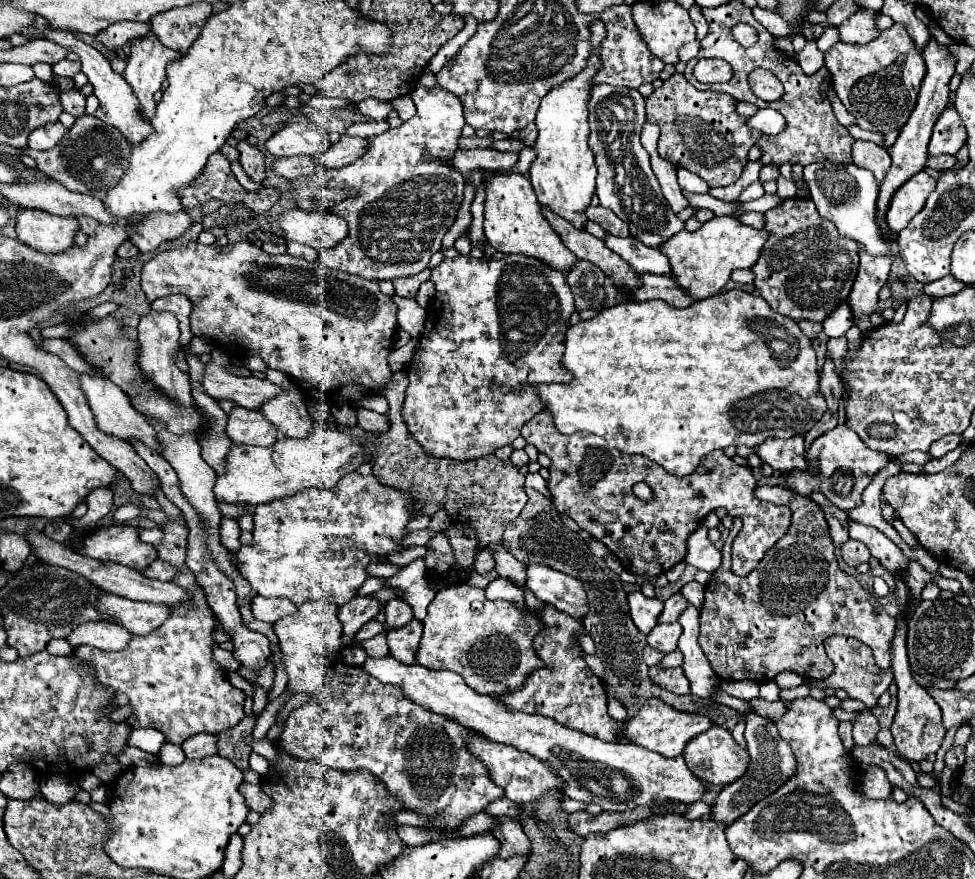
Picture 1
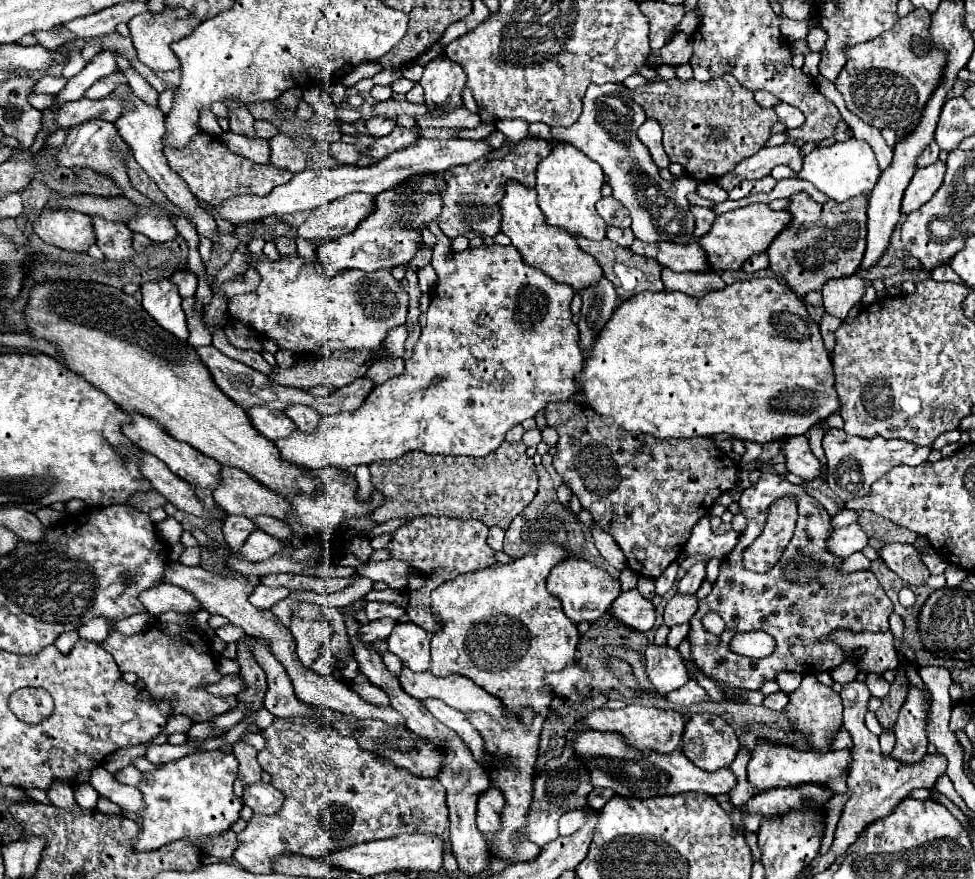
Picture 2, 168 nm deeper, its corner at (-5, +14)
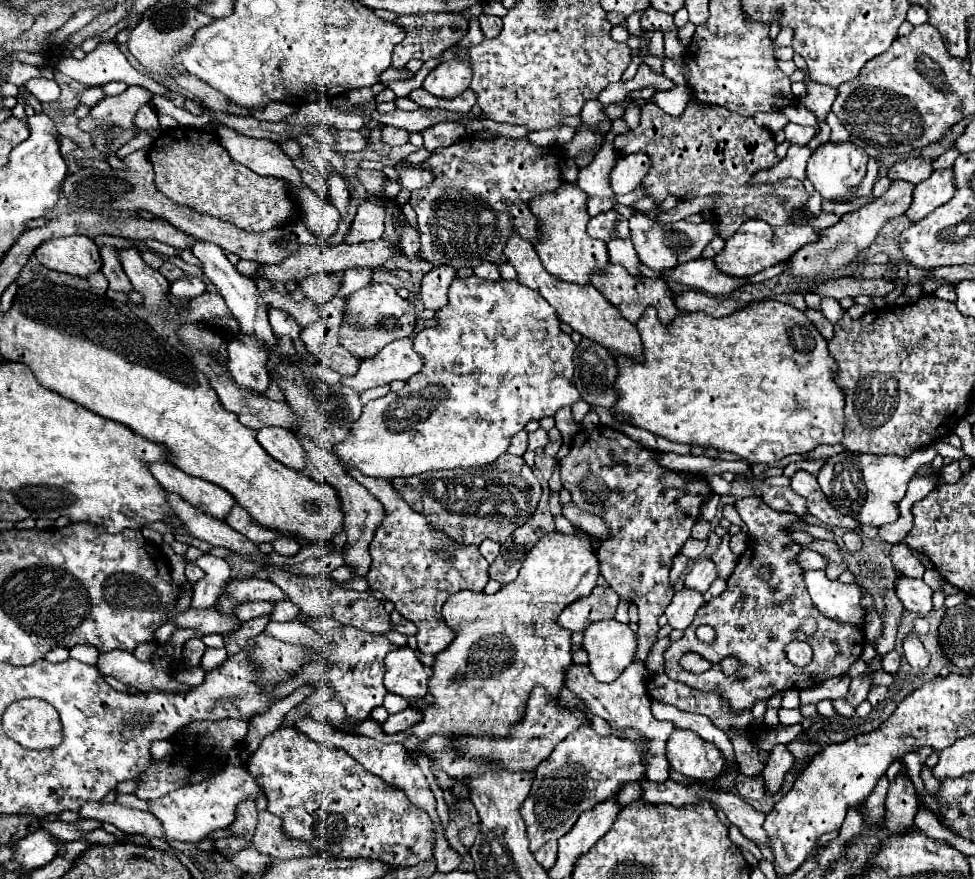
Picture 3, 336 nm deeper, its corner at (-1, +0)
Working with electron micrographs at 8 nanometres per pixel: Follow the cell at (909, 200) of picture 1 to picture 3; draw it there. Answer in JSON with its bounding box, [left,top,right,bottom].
[906,168,956,222]

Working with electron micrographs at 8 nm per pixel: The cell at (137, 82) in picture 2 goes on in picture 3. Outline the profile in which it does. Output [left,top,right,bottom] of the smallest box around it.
[134,104,160,130]

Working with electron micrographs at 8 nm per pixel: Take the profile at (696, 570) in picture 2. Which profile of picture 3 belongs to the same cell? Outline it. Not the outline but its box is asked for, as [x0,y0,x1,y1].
[686,558,718,592]

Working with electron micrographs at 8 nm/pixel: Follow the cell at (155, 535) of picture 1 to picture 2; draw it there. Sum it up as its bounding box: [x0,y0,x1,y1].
[156,518,182,546]

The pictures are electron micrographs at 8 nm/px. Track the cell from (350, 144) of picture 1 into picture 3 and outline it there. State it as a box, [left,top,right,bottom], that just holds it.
[382,126,410,146]

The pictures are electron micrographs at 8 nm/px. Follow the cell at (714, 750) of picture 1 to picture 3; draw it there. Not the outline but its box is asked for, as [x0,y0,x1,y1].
[666,730,724,782]

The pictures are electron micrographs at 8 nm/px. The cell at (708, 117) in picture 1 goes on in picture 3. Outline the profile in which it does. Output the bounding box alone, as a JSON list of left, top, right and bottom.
[614,104,814,240]

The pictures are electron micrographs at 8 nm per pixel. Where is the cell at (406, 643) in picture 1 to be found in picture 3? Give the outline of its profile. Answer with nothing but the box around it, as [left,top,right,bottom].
[384,646,428,698]

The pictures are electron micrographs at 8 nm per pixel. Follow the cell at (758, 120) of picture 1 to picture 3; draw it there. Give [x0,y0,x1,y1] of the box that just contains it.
[784,124,816,144]

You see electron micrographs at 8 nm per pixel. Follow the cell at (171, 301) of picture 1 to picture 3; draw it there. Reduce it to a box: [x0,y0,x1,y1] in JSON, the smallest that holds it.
[170,278,206,302]

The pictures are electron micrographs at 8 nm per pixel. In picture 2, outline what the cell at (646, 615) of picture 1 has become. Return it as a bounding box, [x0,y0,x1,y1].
[612,588,656,632]

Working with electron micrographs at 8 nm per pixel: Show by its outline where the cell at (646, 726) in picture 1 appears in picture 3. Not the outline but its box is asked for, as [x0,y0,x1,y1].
[520,726,644,852]

